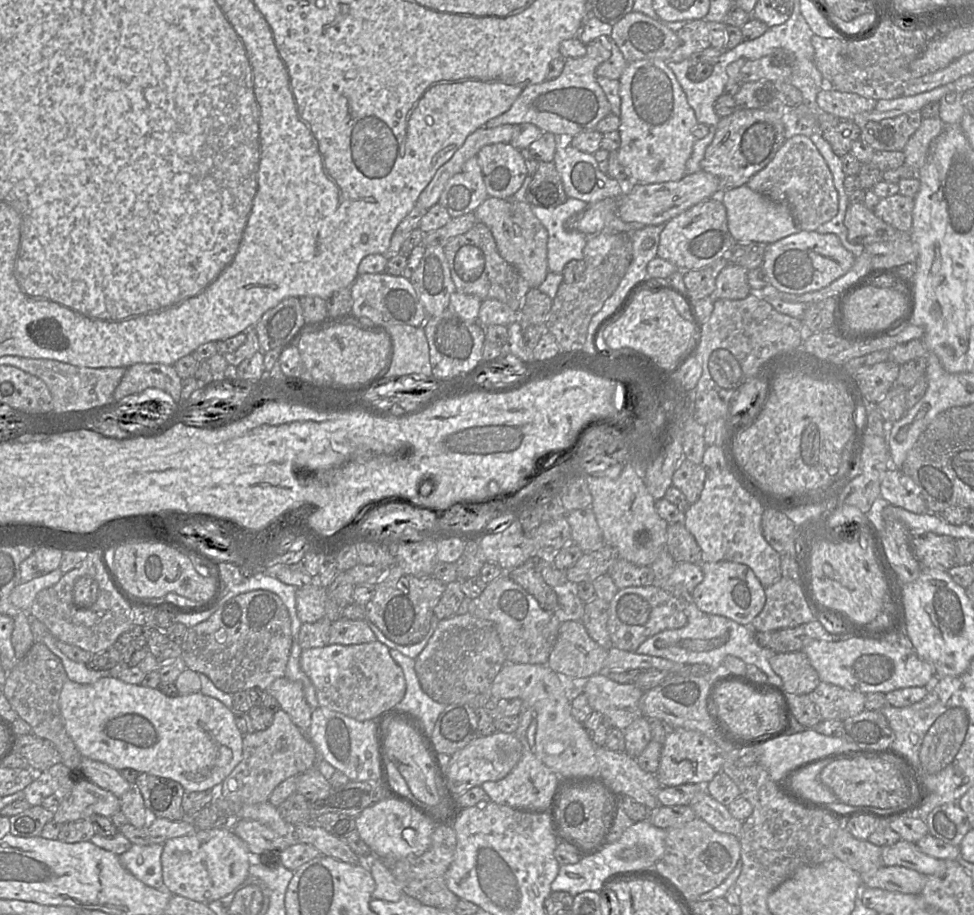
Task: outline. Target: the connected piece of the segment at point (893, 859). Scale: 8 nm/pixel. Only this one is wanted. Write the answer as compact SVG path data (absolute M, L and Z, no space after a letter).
M900 839L891 846L881 848L884 866L901 866L926 876L942 876L946 871L944 860L925 855L915 843Z

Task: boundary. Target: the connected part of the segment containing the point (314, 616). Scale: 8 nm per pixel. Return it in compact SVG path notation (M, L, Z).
M317 581L297 588L297 615L302 623L314 623L325 617L326 588Z

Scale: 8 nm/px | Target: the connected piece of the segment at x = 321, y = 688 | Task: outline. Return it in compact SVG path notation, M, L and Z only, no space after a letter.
M377 640L357 645L328 644L303 649L300 667L315 688L319 706L358 721L374 720L378 714L401 702L406 691L403 670L389 651Z

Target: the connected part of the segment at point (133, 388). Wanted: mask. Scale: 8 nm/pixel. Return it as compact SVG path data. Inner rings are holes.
M137 363L126 368L114 390L114 402L148 388L164 390L176 403L181 401L182 378L173 365Z

